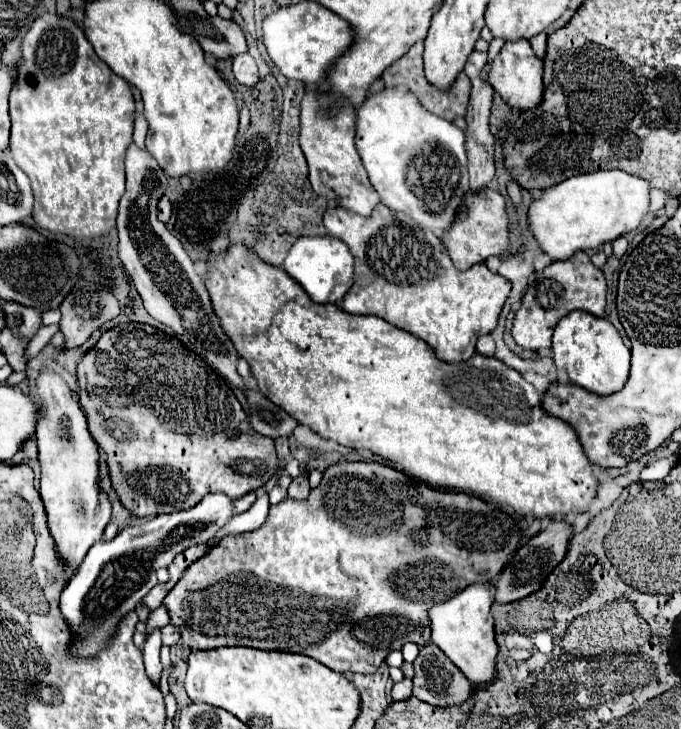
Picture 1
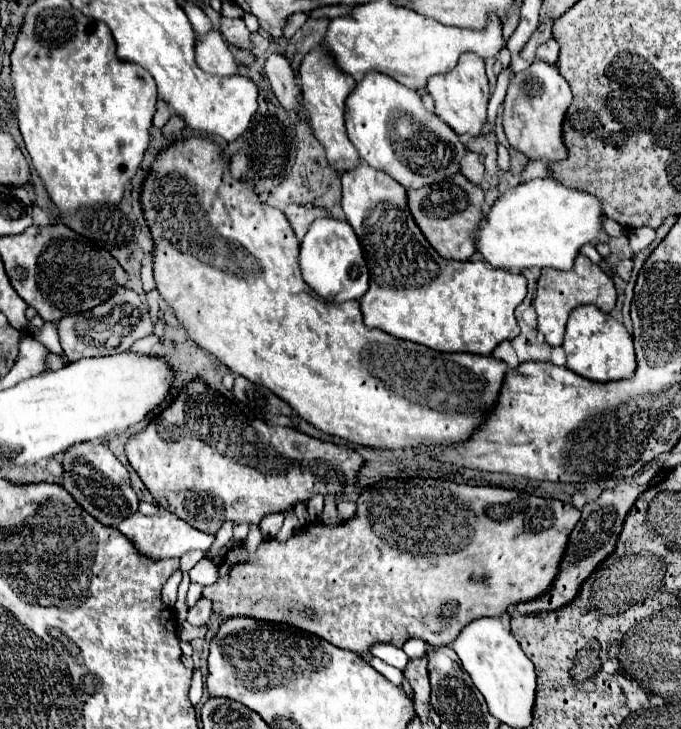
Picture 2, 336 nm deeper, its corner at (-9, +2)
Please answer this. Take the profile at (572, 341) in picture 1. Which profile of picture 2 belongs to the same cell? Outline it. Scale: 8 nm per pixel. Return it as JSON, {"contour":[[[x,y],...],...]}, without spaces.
{"contour":[[[577,306],[567,322],[563,350],[567,354],[567,368],[575,374],[581,374],[593,382],[611,382],[631,378],[637,364],[635,364],[635,350],[633,338],[627,328],[615,320],[611,314],[601,312],[597,306]]]}

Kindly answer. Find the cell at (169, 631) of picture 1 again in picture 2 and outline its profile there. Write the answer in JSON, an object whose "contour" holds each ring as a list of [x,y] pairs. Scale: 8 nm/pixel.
{"contour":[[[201,598],[193,608],[189,608],[187,622],[193,626],[205,626],[211,616],[211,602],[207,598]]]}

